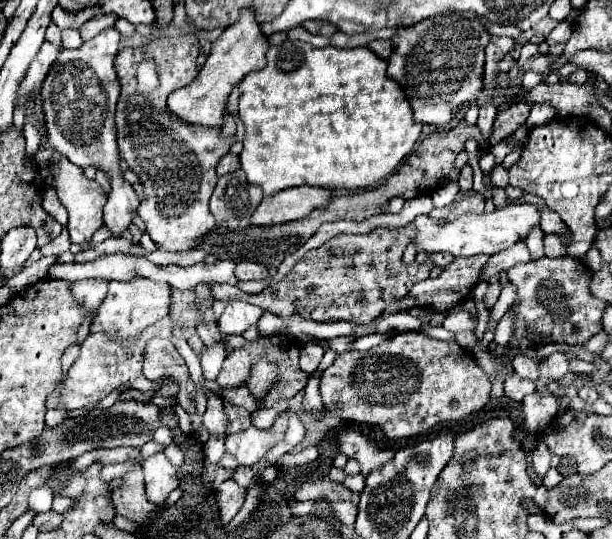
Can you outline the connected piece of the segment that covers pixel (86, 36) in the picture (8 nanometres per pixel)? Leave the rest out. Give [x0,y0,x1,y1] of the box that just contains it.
[81,16,115,40]

